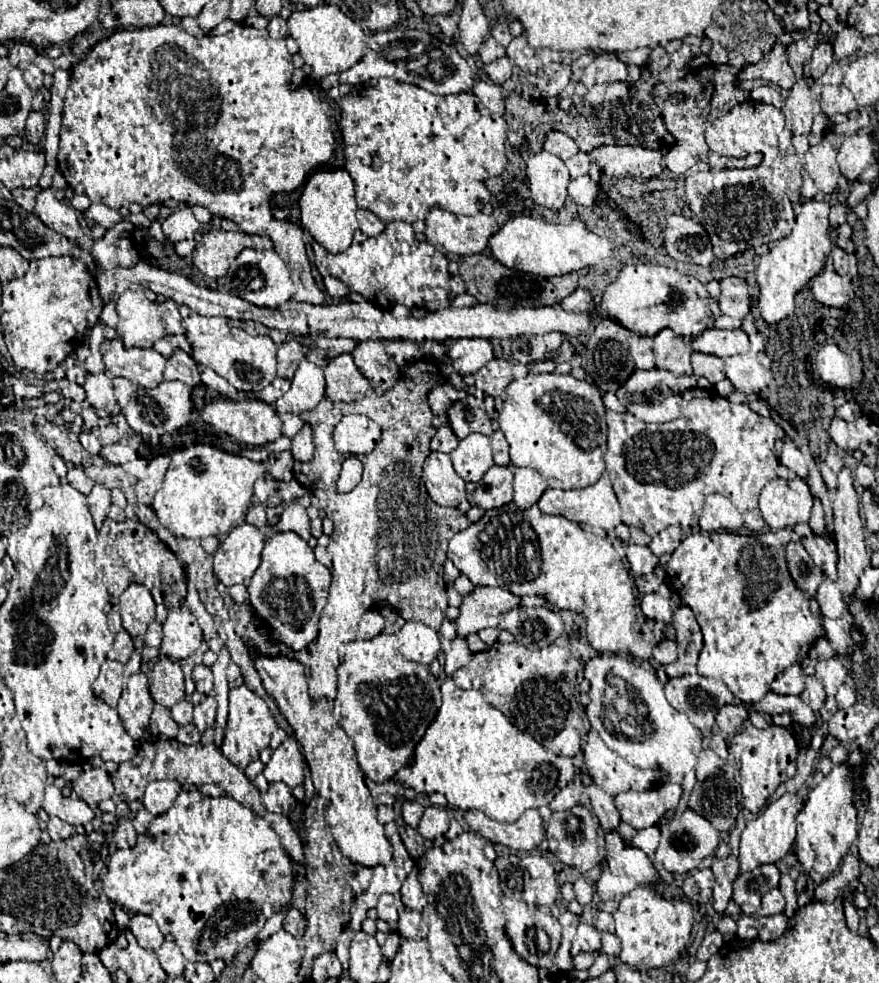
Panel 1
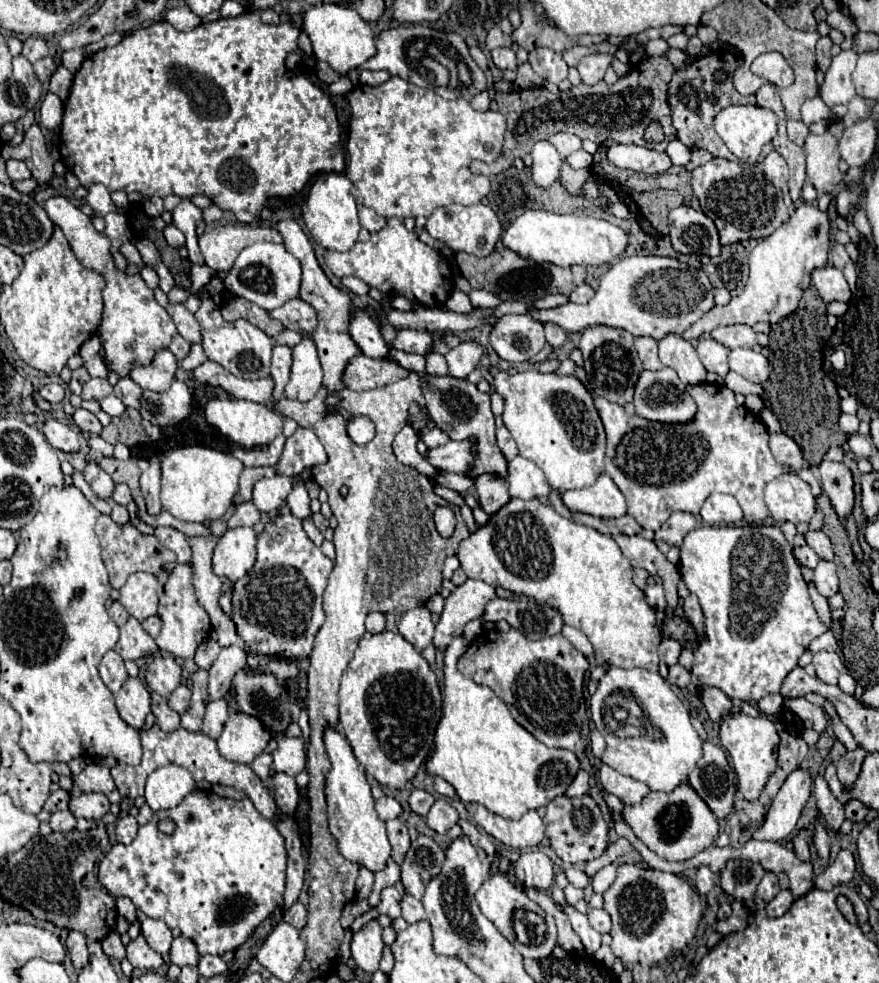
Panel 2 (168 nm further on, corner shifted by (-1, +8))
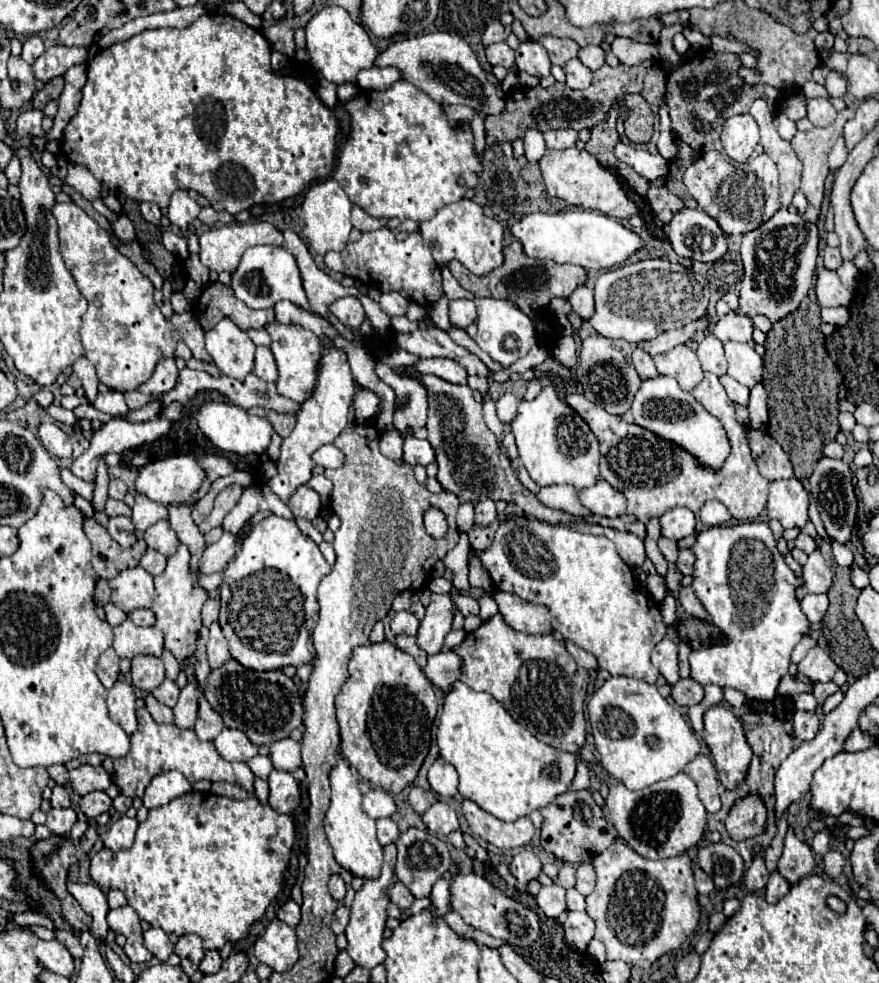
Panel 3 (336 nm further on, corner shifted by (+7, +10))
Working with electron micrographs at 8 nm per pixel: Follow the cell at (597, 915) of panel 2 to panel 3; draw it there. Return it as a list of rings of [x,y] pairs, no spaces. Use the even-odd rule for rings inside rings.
[[[569,912],[567,920],[563,922],[563,930],[565,930],[565,942],[569,944],[569,948],[583,952],[593,938],[595,926],[585,912]]]

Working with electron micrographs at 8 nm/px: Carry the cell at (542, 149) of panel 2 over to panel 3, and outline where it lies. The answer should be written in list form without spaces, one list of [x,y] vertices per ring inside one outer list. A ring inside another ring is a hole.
[[[529,130],[523,138],[525,142],[525,158],[529,162],[539,162],[541,156],[545,154],[545,140],[539,130]]]

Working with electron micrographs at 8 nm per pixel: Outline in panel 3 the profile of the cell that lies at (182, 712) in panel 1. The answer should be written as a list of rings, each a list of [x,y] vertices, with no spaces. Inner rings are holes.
[[[163,680],[161,682],[161,686],[157,686],[153,692],[151,692],[161,704],[165,704],[165,706],[175,706],[175,702],[177,702],[177,698],[179,698],[179,688],[177,688],[177,684],[173,682],[173,680]]]

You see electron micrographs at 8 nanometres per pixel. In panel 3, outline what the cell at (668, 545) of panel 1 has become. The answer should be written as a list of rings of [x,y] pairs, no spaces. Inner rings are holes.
[[[673,508],[661,516],[661,534],[681,540],[695,532],[695,514],[689,508]]]

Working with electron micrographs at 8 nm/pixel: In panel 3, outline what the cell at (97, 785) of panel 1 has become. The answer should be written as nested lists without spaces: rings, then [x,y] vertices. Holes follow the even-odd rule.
[[[79,766],[75,770],[69,772],[71,780],[71,788],[73,792],[77,792],[79,796],[85,796],[93,790],[107,790],[111,786],[111,778],[109,774],[103,770],[103,766]]]

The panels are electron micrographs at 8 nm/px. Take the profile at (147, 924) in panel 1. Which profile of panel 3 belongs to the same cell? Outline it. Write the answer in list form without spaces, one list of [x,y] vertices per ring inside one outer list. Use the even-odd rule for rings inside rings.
[[[149,928],[145,932],[145,946],[153,952],[153,956],[161,962],[167,962],[169,956],[173,954],[173,944],[169,936],[161,928]]]

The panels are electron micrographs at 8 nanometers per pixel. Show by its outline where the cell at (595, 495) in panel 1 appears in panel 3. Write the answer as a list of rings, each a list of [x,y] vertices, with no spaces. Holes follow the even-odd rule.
[[[601,480],[597,482],[597,486],[579,490],[579,498],[585,506],[589,506],[589,510],[597,516],[605,516],[605,518],[617,518],[625,514],[627,508],[627,498],[623,492],[615,490],[609,482]]]

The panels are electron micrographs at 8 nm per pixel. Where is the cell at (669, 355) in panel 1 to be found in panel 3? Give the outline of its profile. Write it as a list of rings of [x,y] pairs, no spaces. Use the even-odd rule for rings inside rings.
[[[677,346],[669,354],[657,356],[655,366],[657,366],[659,374],[673,376],[679,382],[679,386],[687,392],[691,392],[703,380],[703,370],[701,370],[699,358],[687,346]]]

